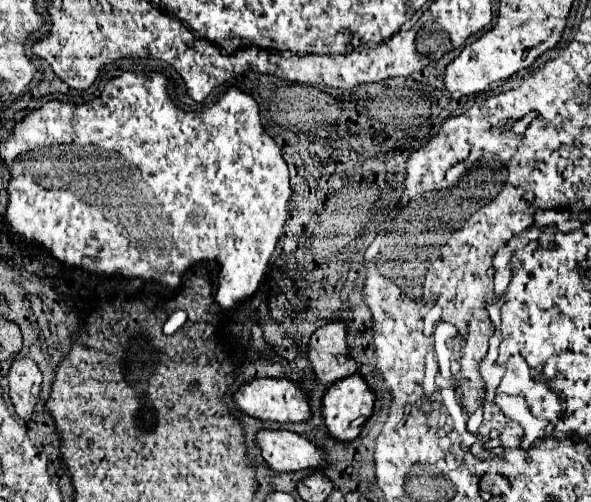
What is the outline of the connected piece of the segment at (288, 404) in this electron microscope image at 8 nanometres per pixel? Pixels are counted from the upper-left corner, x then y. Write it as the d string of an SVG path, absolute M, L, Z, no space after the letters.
M256 378L248 384L242 384L240 390L234 394L234 404L242 414L248 414L252 418L258 418L262 422L302 422L310 418L310 408L308 408L308 396L306 392L286 380L286 378Z

